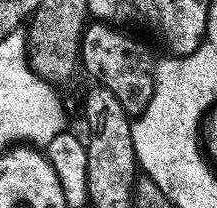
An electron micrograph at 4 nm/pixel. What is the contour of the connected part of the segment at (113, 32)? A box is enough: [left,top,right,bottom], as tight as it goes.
[80,22,156,118]

